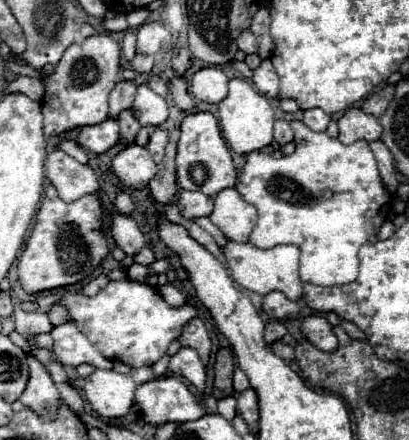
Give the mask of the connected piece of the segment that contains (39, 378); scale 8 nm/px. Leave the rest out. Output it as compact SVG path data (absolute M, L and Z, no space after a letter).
M27 356L27 362L29 362L29 382L19 400L27 408L33 408L37 414L41 414L45 420L53 420L61 404L57 386L51 380L47 368L35 356Z

